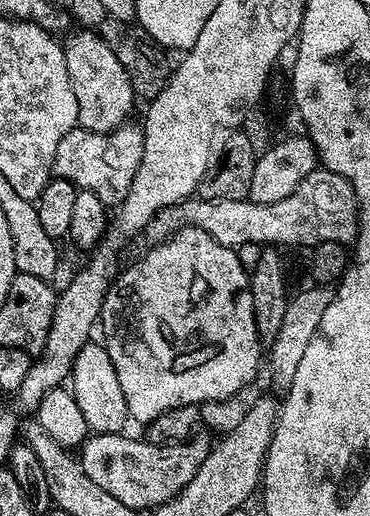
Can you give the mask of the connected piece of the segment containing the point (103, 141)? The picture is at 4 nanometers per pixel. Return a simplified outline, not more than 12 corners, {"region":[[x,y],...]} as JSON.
{"region":[[137,123],[75,126],[53,175],[117,206],[143,154]]}

